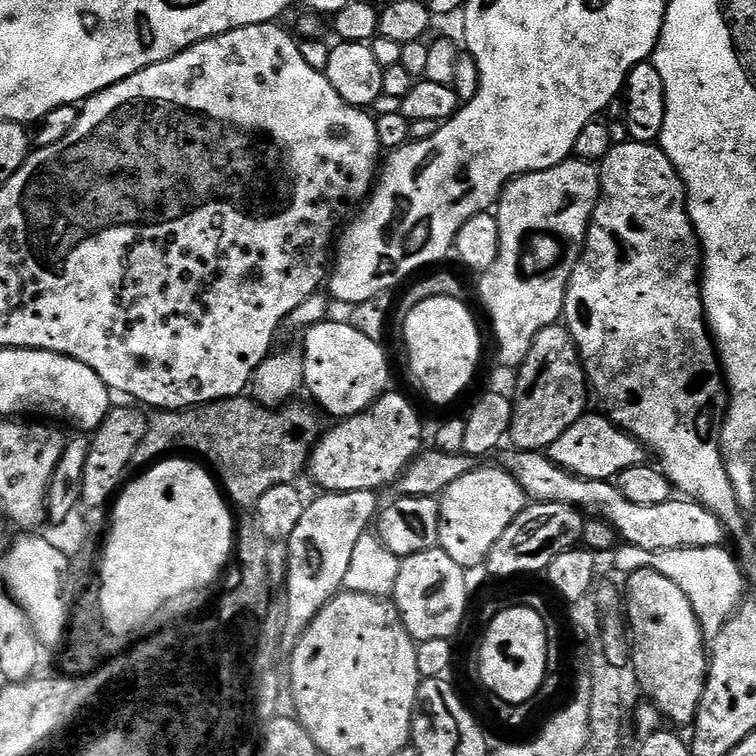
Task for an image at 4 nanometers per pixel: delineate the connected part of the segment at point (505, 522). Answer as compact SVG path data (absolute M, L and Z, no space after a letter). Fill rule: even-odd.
M477 466L470 474L462 474L458 482L450 482L450 486L446 486L446 490L440 493L438 499L440 501L438 547L446 554L450 554L450 558L454 558L454 562L458 562L458 566L466 570L473 570L472 568L478 567L479 564L481 567L487 561L490 550L494 550L494 542L498 542L498 538L506 534L506 526L510 526L510 522L514 522L519 512L526 507L522 486L508 469L499 466L493 468Z

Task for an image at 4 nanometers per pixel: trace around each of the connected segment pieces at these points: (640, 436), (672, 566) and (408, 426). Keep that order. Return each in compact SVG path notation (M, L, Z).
M629 139L627 144L613 144L610 154L599 165L600 169L600 201L588 224L588 236L585 238L584 252L580 261L574 266L573 276L569 280L568 293L565 294L562 323L570 330L574 342L580 351L580 360L584 364L584 372L588 375L591 391L600 399L603 411L612 423L617 424L623 432L629 432L639 440L649 453L656 455L655 463L661 474L672 481L673 489L685 497L699 500L704 507L713 512L724 524L724 531L729 537L740 536L747 530L744 521L745 513L734 494L734 486L728 477L725 461L722 459L720 432L724 429L724 415L728 412L730 389L725 381L720 361L716 355L716 345L708 330L708 322L704 319L704 299L700 293L702 283L702 253L700 241L688 213L688 194L684 183L680 181L678 170L666 158L659 143L643 144Z
M624 544L619 549L620 557L616 564L624 574L637 572L639 568L658 570L658 574L666 574L670 582L674 582L690 598L690 606L698 618L700 628L705 637L712 638L720 632L745 599L744 576L740 573L741 565L737 557L727 552L727 547L718 548L679 548L665 552L651 552L635 548L633 544Z
M393 390L384 395L365 412L341 419L332 429L325 431L316 441L306 469L307 475L316 479L316 484L324 492L353 492L354 490L381 490L387 484L395 485L409 462L420 455L424 440L424 424L416 413L416 408L404 396Z

